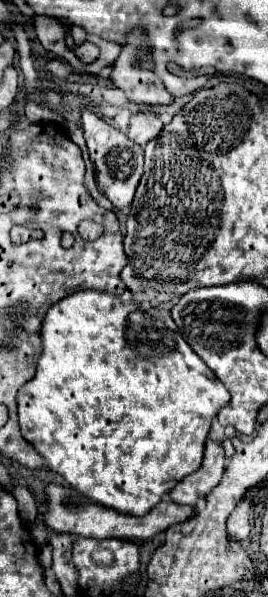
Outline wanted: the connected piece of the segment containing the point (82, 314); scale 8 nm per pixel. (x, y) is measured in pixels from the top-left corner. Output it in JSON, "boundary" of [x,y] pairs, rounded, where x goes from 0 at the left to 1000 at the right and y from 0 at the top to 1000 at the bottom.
{"boundary":[[[287,487],[228,504],[213,504],[183,524],[168,528],[168,544],[153,544],[153,571],[160,588],[138,608],[138,625],[116,638],[101,638],[93,648],[71,652],[63,675],[71,675],[71,712],[78,729],[123,742],[123,749],[153,759],[175,782],[228,799],[243,799],[295,826],[317,832],[399,846],[414,853],[444,853],[451,859],[481,859],[504,866],[534,866],[556,859],[616,826],[631,826],[690,796],[735,789],[757,769],[765,735],[787,719],[787,705],[825,685],[825,678],[847,678],[854,655],[810,638],[802,625],[750,605],[750,598],[690,575],[675,554],[660,551],[653,538],[631,528],[631,518],[571,518],[571,514],[526,514],[504,504],[459,508],[437,494],[407,491],[362,491],[362,487]]]}

